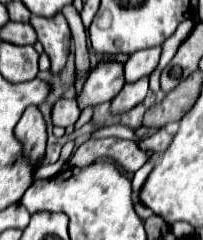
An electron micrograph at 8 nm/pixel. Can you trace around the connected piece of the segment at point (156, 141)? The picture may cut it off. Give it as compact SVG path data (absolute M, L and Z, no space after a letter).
M164 128L156 130L152 136L148 138L142 138L138 142L138 146L144 150L144 152L154 152L154 154L164 154L164 150L170 146L172 142L172 134L166 132Z

